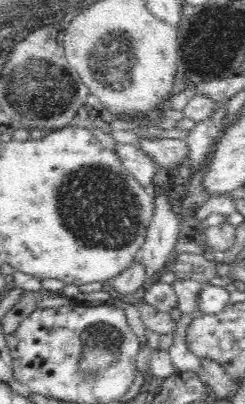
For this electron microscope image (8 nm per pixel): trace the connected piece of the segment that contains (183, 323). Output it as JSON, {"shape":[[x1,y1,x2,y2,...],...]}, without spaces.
{"shape":[[182,315,177,322,177,330,174,333,174,343,168,350,174,367,179,372,192,372,201,375,202,359,189,350,187,344,187,329,194,320,192,315]]}

